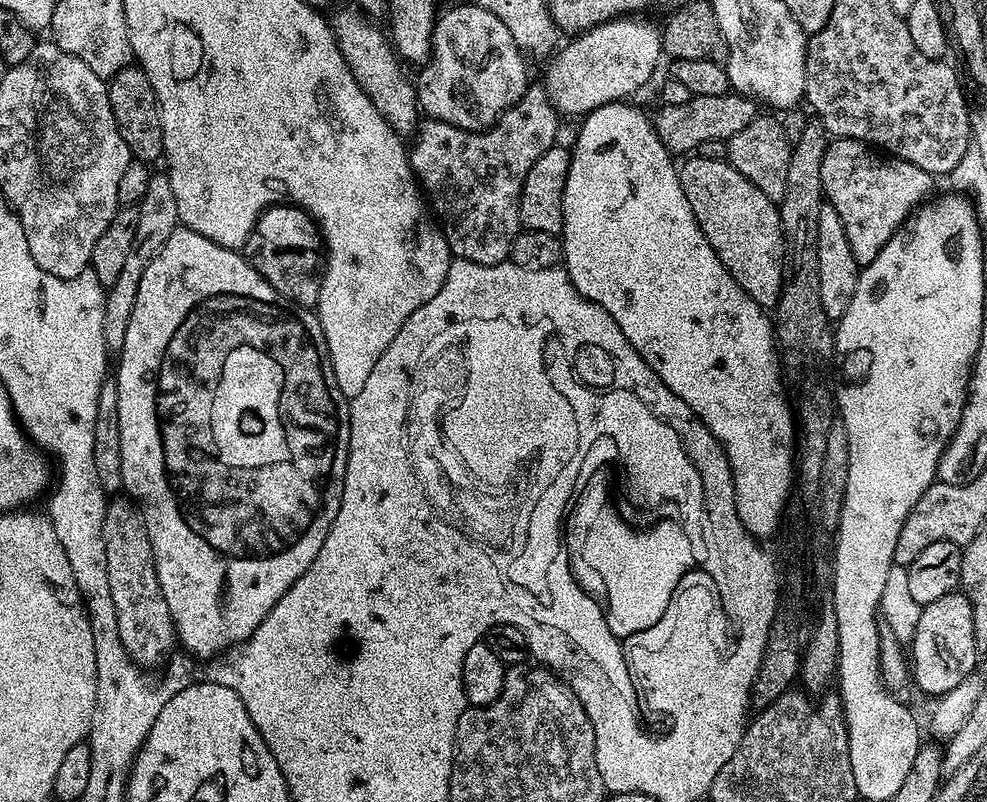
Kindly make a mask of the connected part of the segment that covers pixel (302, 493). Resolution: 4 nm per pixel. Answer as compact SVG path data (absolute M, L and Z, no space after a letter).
M183 226L176 228L170 238L166 238L166 246L158 250L158 254L146 266L142 274L142 282L138 282L138 298L134 302L134 314L130 314L130 326L126 326L126 342L118 354L120 369L114 372L114 379L118 386L118 426L122 426L122 482L123 491L138 505L140 513L144 515L146 530L150 534L150 546L154 546L154 566L158 570L158 582L162 585L162 594L166 598L166 606L170 606L172 621L176 627L176 639L179 647L187 655L199 658L204 662L211 661L229 650L235 649L244 643L258 630L258 626L270 614L272 607L310 570L314 558L318 558L318 550L326 542L326 534L330 534L330 526L334 526L334 518L338 518L338 510L342 502L342 490L344 489L344 475L346 474L346 462L348 461L348 443L350 442L350 414L348 406L350 401L344 397L342 390L338 390L338 378L334 378L334 366L330 366L330 354L326 346L324 331L320 325L320 318L310 308L298 306L292 300L287 300L266 278L254 270L254 266L248 261L247 256L241 254L235 248L227 248L194 230Z

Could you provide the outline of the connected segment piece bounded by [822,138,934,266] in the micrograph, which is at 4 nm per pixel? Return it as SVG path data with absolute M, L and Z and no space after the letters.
M833 139L822 158L825 201L838 210L838 218L846 226L850 250L861 266L874 262L878 250L890 242L896 229L933 195L932 184L934 177L926 170L881 154L862 140Z

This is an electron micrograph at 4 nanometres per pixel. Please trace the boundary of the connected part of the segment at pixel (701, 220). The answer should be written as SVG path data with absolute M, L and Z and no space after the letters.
M692 154L678 171L682 194L694 210L694 218L706 234L706 242L718 254L722 266L765 310L775 309L784 281L784 235L777 201L766 198L727 160L711 160Z

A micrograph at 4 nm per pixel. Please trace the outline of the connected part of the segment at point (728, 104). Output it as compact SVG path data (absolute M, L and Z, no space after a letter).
M729 90L720 96L693 96L691 100L682 102L682 106L665 104L659 110L661 112L654 116L658 138L673 154L692 154L698 146L702 146L702 142L727 142L731 136L738 134L738 130L750 126L750 122L754 122L758 115L758 104L751 96L741 96Z

